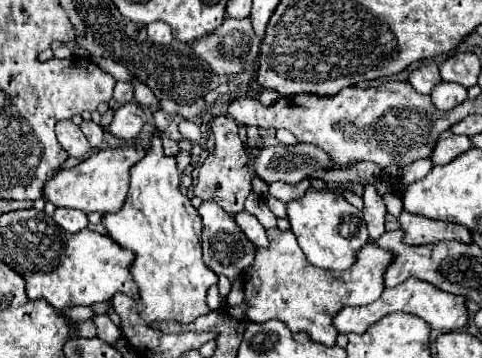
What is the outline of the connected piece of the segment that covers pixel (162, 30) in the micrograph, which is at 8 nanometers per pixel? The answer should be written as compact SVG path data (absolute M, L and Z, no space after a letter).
M153 22L153 24L149 24L147 26L147 34L157 44L171 44L171 40L173 40L171 28L165 22Z

